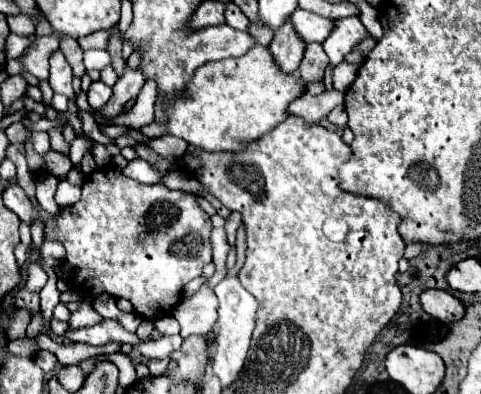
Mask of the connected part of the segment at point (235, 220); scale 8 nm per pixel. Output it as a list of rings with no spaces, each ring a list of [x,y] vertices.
[[[240,213],[230,214],[230,216],[226,219],[224,228],[227,233],[228,243],[231,247],[235,247],[236,245],[236,233],[241,223],[242,215]]]

